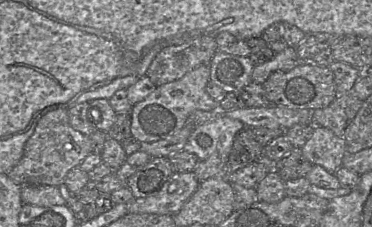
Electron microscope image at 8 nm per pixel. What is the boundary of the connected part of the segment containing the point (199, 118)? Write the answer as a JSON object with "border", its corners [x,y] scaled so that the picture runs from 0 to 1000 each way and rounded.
{"border":[[[586,467],[570,489],[530,485],[505,520],[522,546],[530,608],[559,595],[570,621],[583,617],[586,683],[605,714],[621,670],[632,595],[659,564],[648,533],[610,515],[608,493]]]}

